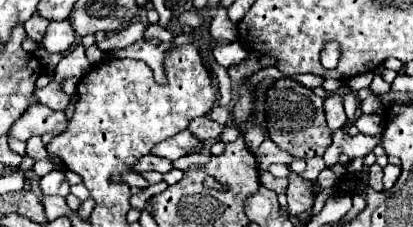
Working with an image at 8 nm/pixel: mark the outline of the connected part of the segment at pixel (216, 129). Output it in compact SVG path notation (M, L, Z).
M200 116L200 118L196 118L196 120L190 122L188 130L190 130L198 140L204 142L204 140L210 140L210 138L218 138L220 132L222 132L222 126L220 126L218 122L214 122L214 120L210 120L208 116Z

